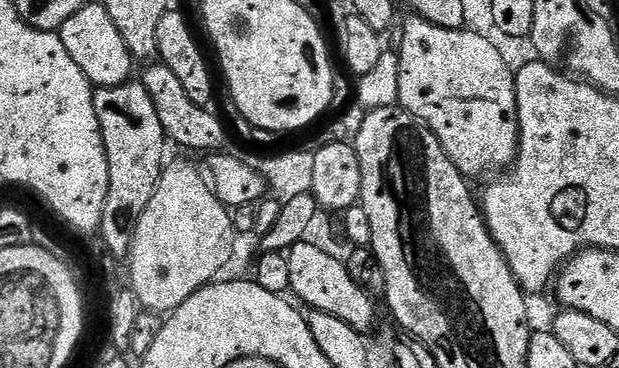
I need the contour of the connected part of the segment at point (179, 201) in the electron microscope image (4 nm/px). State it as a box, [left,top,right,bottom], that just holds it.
[127,164,233,314]

